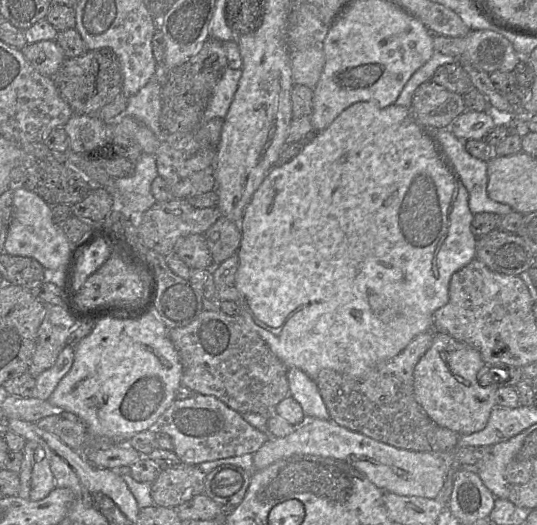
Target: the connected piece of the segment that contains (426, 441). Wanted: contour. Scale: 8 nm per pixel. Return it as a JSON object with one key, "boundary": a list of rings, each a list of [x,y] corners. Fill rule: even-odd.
{"boundary":[[[434,331],[416,335],[396,356],[369,372],[354,376],[322,369],[315,382],[330,415],[338,425],[359,432],[396,448],[452,452],[460,435],[439,426],[422,409],[414,396],[414,369],[434,340]]]}

